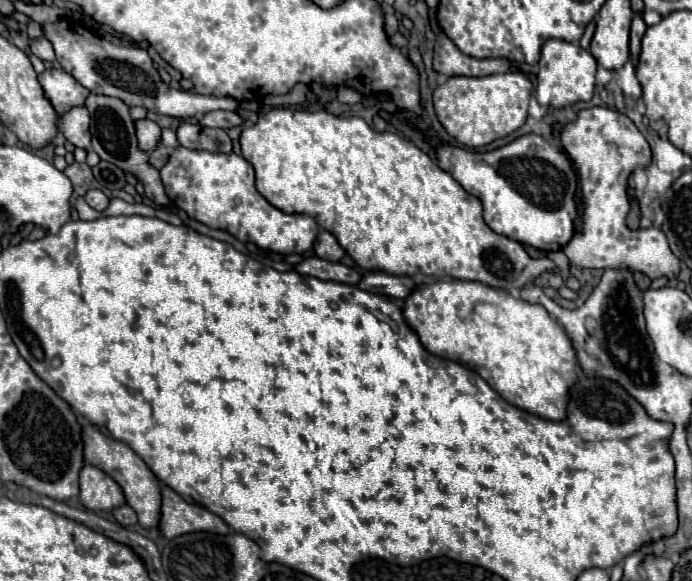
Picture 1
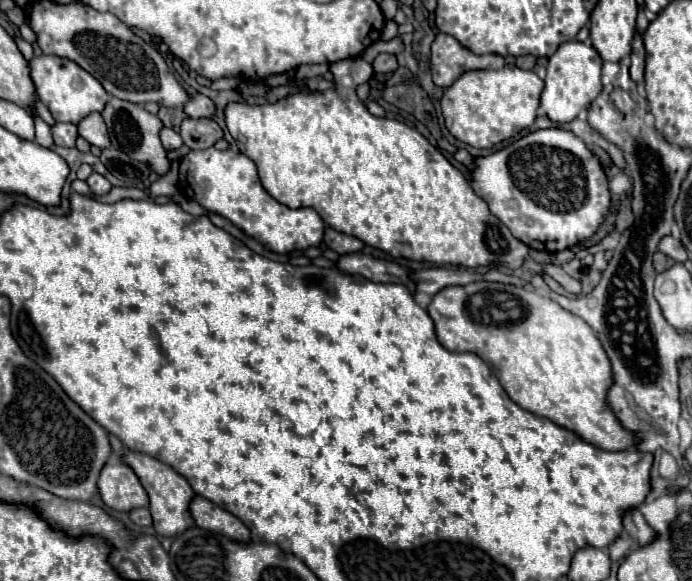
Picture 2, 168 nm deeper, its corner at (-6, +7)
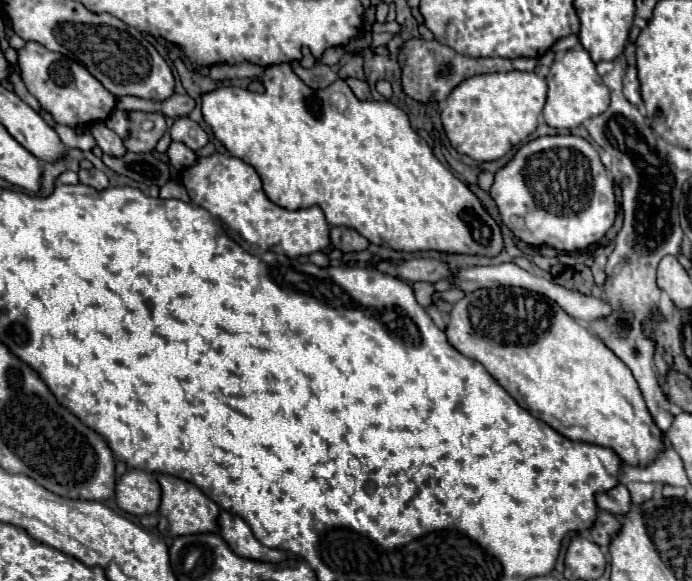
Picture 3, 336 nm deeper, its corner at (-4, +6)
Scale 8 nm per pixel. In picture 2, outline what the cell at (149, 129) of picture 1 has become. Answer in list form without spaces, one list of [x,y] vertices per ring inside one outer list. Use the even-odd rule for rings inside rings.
[[[162,128],[160,138],[162,138],[162,146],[164,146],[166,150],[176,150],[176,148],[182,146],[180,134],[176,134],[172,128]]]

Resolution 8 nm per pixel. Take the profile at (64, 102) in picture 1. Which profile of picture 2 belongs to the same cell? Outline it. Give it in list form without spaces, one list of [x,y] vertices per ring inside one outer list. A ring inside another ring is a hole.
[[[34,56],[30,62],[30,78],[34,82],[38,98],[48,106],[50,114],[56,122],[72,122],[78,124],[82,118],[86,118],[92,112],[102,112],[110,94],[102,88],[102,84],[88,74],[84,68],[74,64],[68,58],[60,56]]]

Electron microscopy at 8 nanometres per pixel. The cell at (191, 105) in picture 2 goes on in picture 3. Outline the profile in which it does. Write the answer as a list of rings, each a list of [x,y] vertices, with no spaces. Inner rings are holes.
[[[174,93],[170,99],[162,101],[162,113],[166,117],[172,117],[172,119],[186,117],[194,107],[196,107],[196,101],[190,95],[178,95],[178,93]]]

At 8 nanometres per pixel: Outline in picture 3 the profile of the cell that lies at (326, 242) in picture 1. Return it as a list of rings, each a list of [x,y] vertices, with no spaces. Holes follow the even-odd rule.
[[[332,227],[330,241],[340,251],[364,251],[370,243],[350,227]]]

